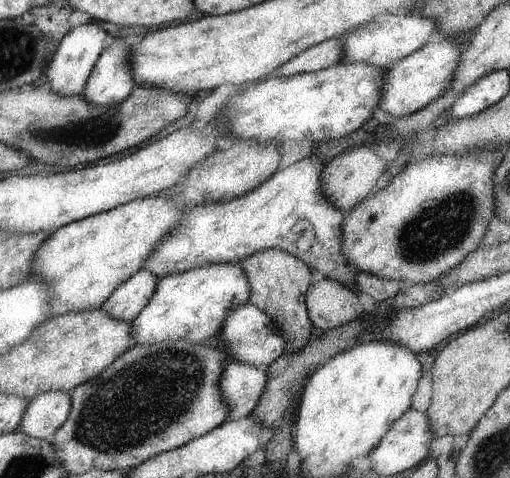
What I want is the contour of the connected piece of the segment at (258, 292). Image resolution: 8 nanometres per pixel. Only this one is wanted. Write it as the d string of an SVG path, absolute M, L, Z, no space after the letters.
M272 248L246 256L239 261L247 277L250 293L248 302L264 312L284 338L284 352L295 353L306 345L315 332L309 320L304 296L311 282L309 267L296 256Z

